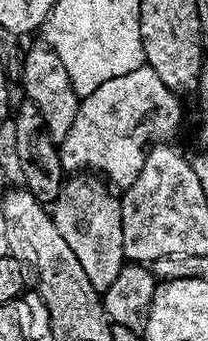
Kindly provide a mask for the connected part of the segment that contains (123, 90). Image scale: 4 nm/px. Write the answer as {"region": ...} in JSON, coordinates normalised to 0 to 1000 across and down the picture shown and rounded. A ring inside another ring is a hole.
{"region":[[[702,191],[505,238],[389,290],[370,343],[322,399],[284,419],[308,504],[380,507],[404,499],[394,490],[442,490],[457,499],[442,504],[471,507],[500,528],[538,525],[572,554],[630,548],[707,466],[726,372],[745,372],[779,346],[817,343],[822,326],[841,326],[837,352],[856,367],[885,358],[889,314],[861,290],[846,270],[808,264],[745,205]],[[418,431],[438,455],[399,455]]]}

